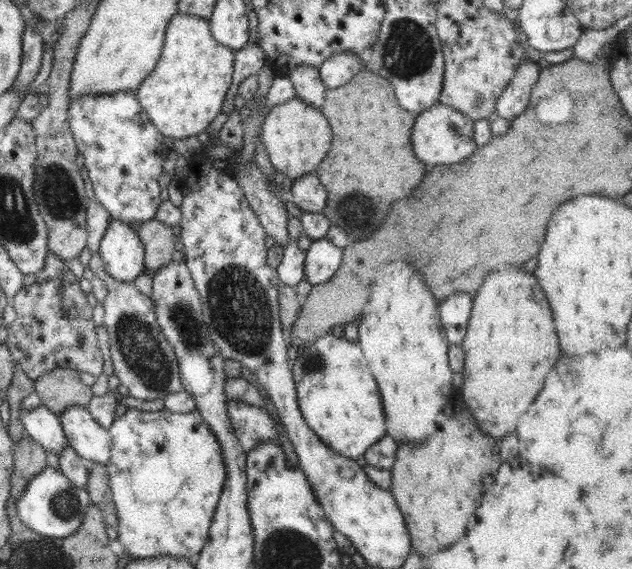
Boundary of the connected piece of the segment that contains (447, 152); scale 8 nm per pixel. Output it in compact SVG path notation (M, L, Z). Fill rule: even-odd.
M435 103L419 114L412 128L412 146L414 146L414 154L424 164L456 166L474 154L478 146L474 142L473 120L469 116L441 103Z

